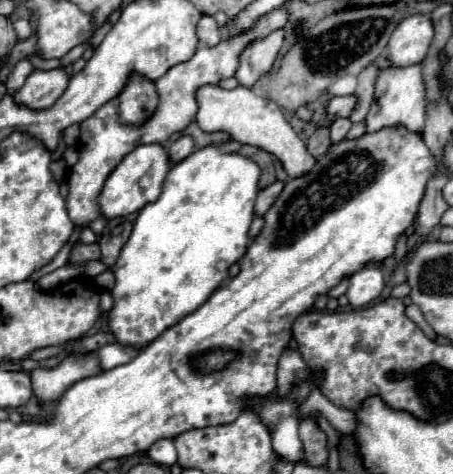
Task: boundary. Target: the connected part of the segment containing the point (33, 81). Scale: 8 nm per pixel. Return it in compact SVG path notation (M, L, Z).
M35 69L27 77L23 87L13 95L13 99L15 103L27 105L31 109L47 109L63 95L67 85L69 75L65 73L65 69Z

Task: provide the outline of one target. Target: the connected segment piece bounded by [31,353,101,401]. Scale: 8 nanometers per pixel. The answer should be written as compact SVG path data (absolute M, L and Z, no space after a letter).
M87 353L81 357L69 355L55 369L31 371L33 393L39 401L57 401L73 383L97 373L101 373L101 369L95 353Z

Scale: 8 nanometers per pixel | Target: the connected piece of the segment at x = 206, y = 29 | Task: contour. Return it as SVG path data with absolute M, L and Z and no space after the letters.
M203 15L199 25L197 25L197 39L207 45L207 47L215 47L221 41L221 33L219 27L215 25L215 19L209 15Z

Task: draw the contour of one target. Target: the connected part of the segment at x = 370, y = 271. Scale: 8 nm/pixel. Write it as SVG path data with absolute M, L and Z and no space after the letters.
M367 265L355 275L349 277L349 289L347 289L347 299L353 309L365 307L379 299L383 291L383 273L375 265Z

